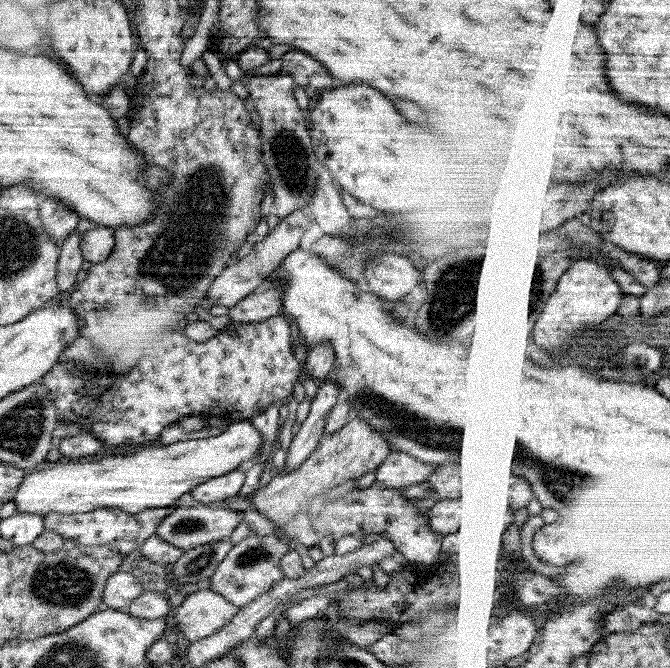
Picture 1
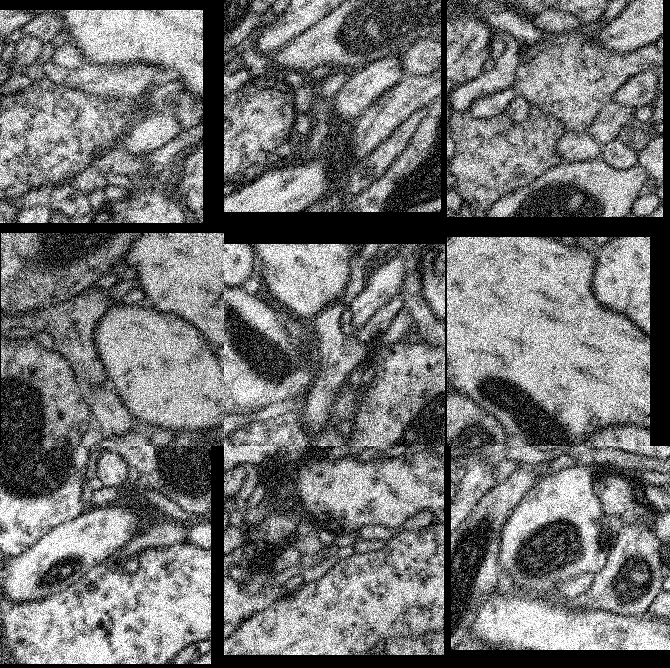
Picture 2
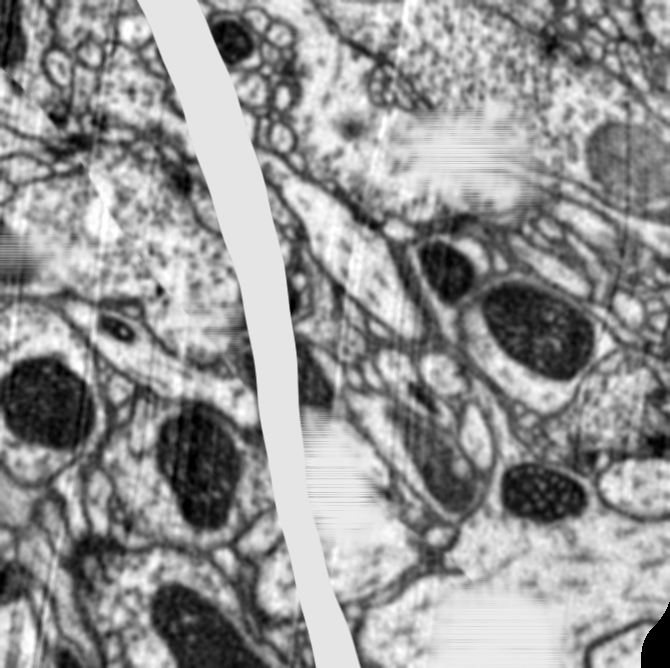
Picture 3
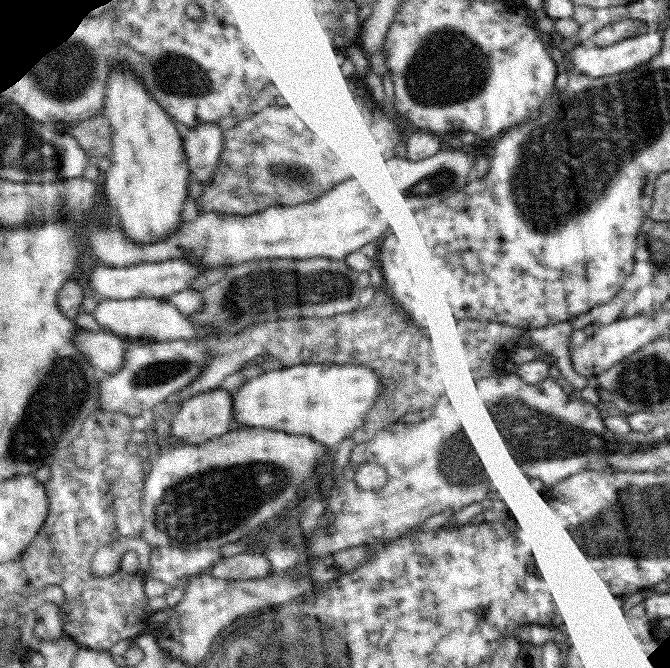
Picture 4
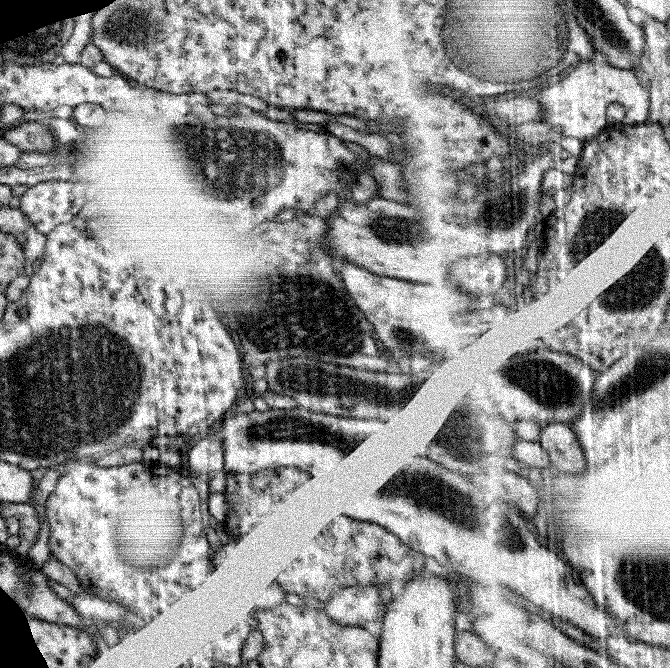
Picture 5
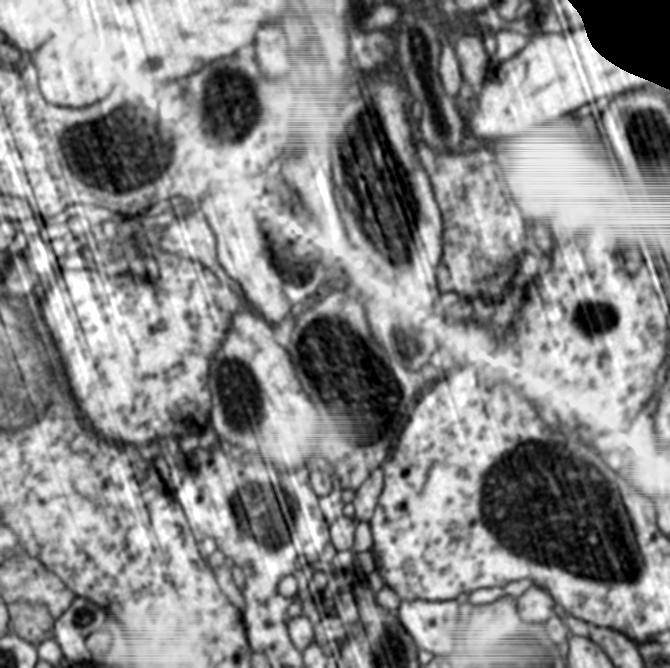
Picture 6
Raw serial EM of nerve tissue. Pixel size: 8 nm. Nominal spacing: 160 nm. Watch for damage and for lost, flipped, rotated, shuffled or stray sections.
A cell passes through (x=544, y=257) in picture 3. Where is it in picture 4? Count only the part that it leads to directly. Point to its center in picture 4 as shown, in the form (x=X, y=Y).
(x=169, y=566)

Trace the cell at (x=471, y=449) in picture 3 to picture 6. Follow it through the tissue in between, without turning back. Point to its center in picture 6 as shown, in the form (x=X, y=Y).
(x=270, y=44)

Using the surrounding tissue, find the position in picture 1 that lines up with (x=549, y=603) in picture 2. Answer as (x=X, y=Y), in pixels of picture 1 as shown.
(x=558, y=401)

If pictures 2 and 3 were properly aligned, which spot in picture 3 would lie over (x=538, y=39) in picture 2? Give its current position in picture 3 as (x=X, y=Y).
(x=99, y=134)

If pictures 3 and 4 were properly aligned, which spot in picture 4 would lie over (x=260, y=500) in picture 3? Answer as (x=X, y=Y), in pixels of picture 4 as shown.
(x=233, y=200)

